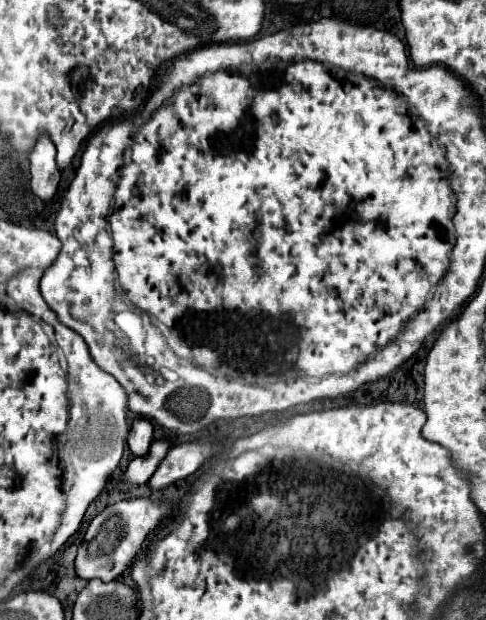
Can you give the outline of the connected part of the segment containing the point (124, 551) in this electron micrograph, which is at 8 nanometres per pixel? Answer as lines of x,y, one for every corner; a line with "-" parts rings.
132,497
122,499
114,503
112,507
106,507
102,513
98,513
86,535
82,545
78,547
76,557
76,573
82,579
102,579
102,581
114,581
118,579
134,561
134,557
140,553
148,533
152,533
160,521
170,515
170,503
160,503
148,497

